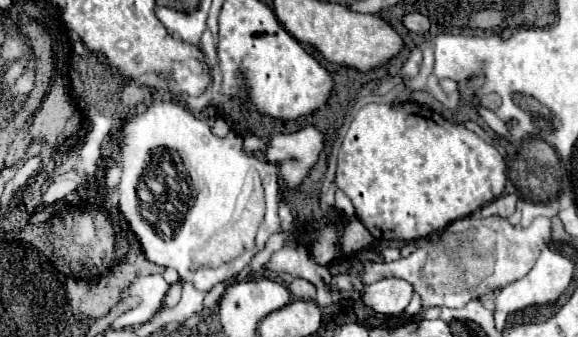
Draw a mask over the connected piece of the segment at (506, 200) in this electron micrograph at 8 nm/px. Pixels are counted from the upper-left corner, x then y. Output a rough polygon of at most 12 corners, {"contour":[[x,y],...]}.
{"contour":[[507,193],[481,209],[483,217],[515,213],[519,195]]}

